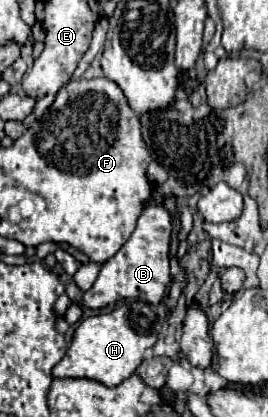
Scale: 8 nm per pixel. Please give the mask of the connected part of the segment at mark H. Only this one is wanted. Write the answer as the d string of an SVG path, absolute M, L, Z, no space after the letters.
M124 302L112 312L84 318L74 332L74 340L66 356L54 366L52 374L56 378L88 378L102 382L106 386L118 386L122 380L130 378L140 362L144 352L152 348L158 340L158 318L146 302Z

